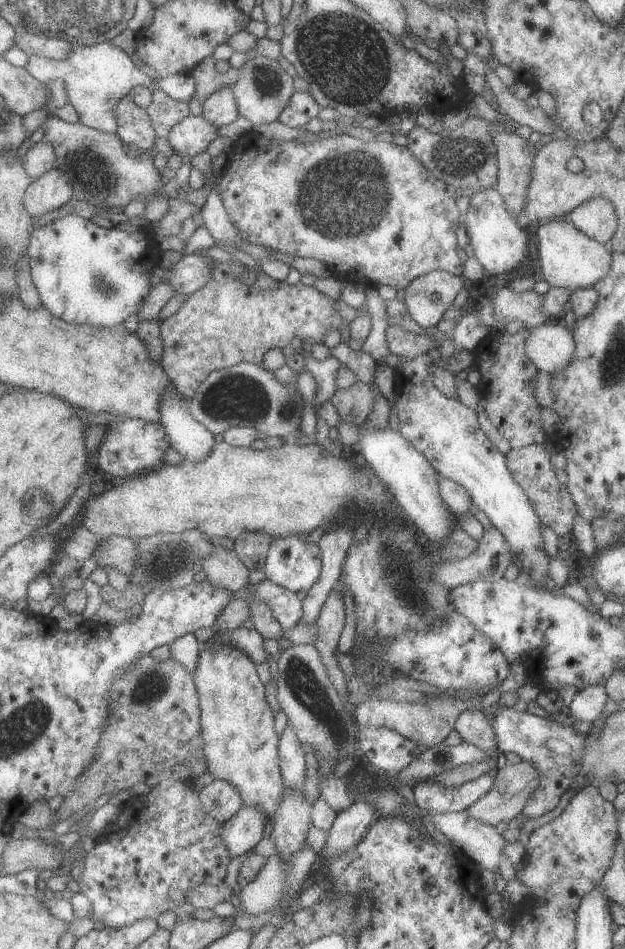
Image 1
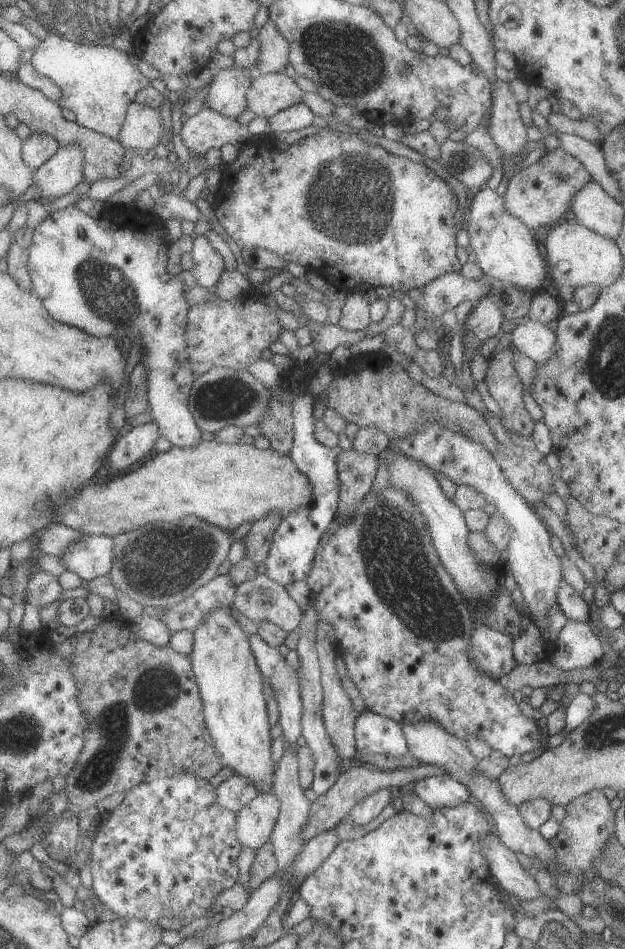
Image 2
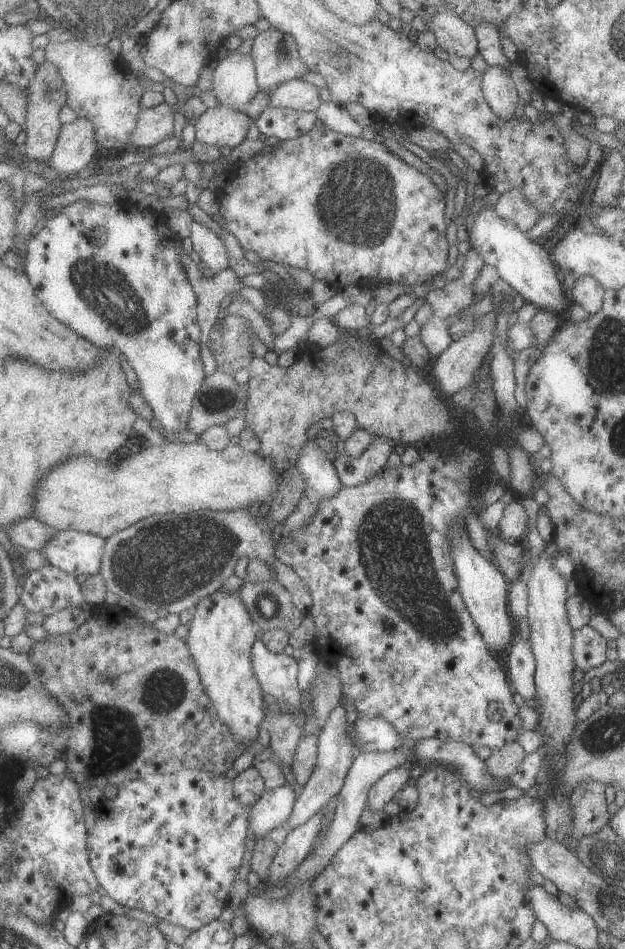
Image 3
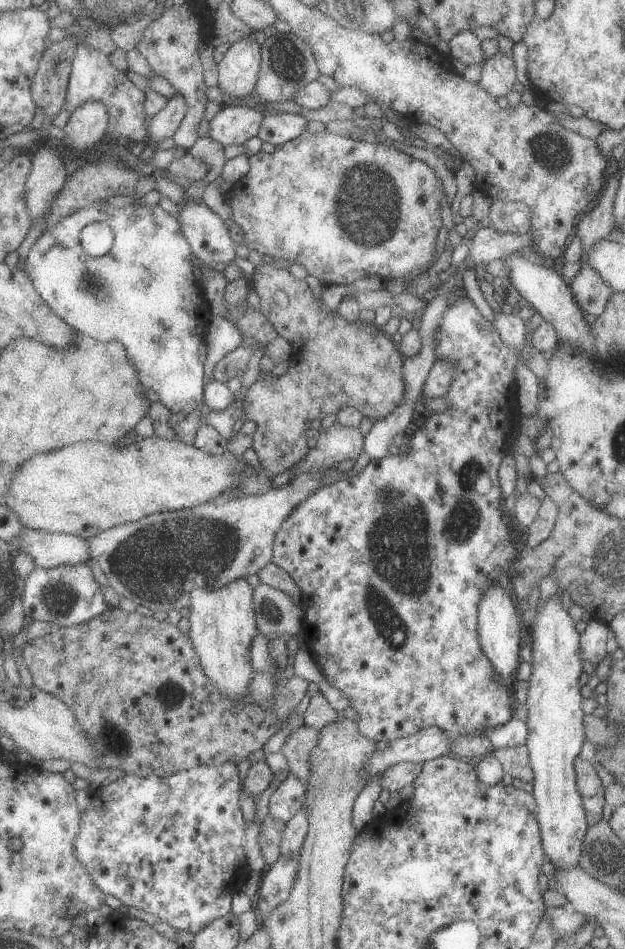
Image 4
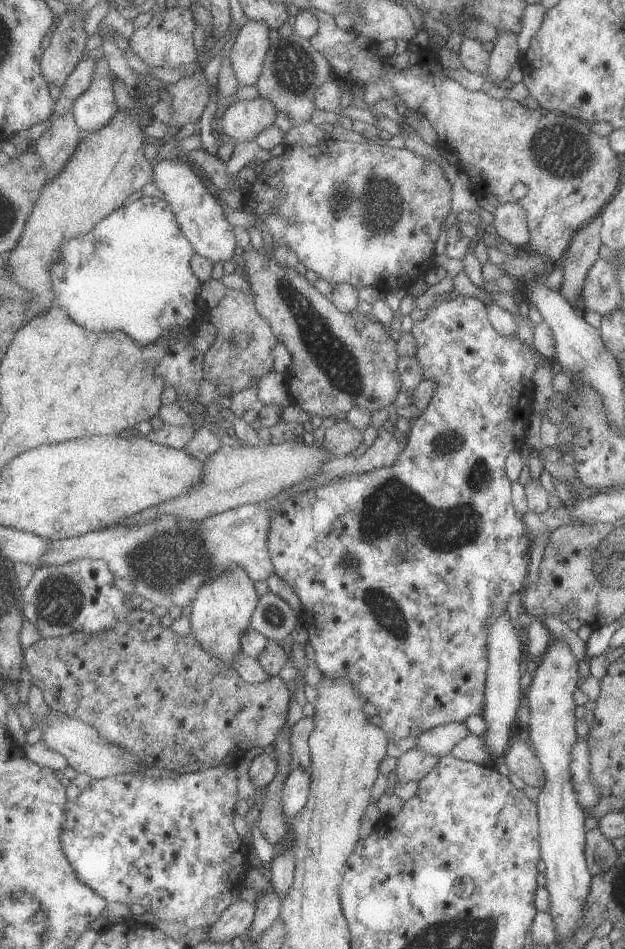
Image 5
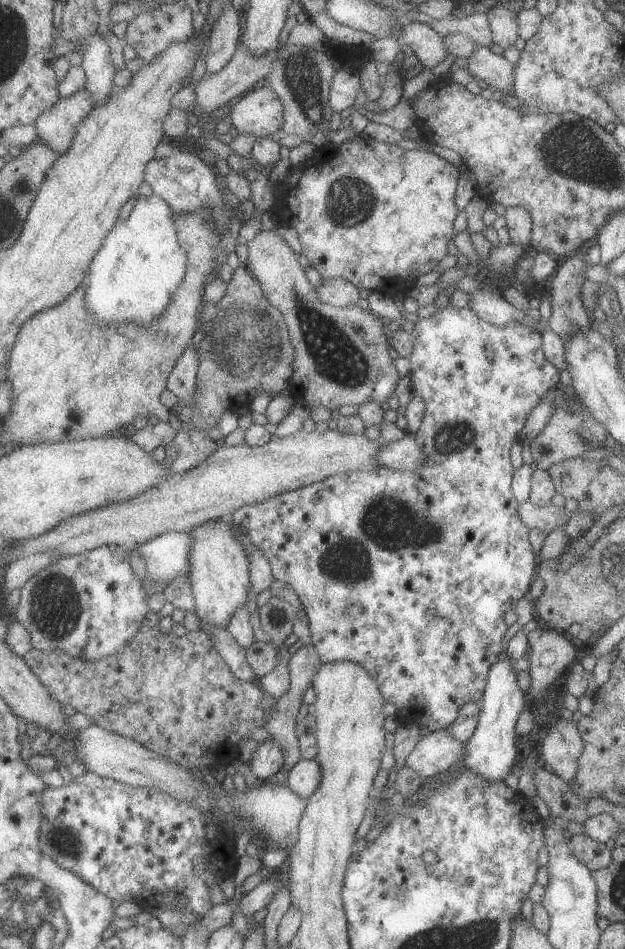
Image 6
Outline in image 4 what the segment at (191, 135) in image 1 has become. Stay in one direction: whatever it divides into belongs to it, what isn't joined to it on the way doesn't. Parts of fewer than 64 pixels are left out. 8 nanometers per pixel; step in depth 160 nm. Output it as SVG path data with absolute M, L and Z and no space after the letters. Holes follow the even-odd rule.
M230 103L221 106L211 118L207 136L213 137L223 147L231 145L242 149L244 142L255 137L266 113L245 104Z

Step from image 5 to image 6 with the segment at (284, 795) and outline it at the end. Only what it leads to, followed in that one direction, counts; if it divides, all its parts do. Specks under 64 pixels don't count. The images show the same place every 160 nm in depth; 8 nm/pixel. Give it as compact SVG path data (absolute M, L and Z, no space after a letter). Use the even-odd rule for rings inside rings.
M300 758L288 770L287 786L297 795L308 798L318 787L322 779L318 762L313 759Z

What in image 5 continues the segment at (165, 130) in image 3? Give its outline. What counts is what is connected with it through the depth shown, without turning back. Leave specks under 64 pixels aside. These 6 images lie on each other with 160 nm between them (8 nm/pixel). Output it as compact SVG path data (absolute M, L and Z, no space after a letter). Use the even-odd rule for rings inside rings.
M202 72L185 75L179 81L168 84L166 90L172 96L173 112L166 126L182 126L188 122L197 124L209 102L211 88Z

